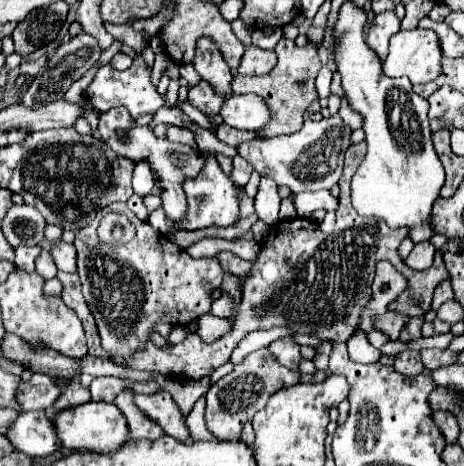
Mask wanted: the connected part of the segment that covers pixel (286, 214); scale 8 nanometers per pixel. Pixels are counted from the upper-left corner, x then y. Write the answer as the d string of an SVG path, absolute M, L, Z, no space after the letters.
M289 195L287 199L283 199L281 201L280 211L279 211L280 221L293 219L297 217L295 203L293 203L293 199L295 199L295 195Z

